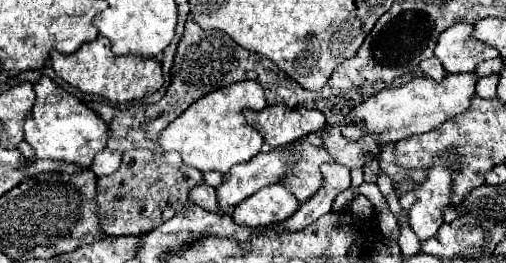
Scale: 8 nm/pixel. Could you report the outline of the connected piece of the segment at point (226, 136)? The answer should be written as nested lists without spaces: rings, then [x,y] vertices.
[[[243,80],[221,90],[215,90],[197,102],[193,102],[179,118],[175,118],[159,136],[163,150],[175,150],[181,154],[185,164],[197,168],[199,172],[217,170],[221,174],[229,172],[231,166],[251,160],[259,154],[263,140],[261,134],[251,128],[243,116],[245,108],[263,110],[267,106],[263,88],[257,82]]]

